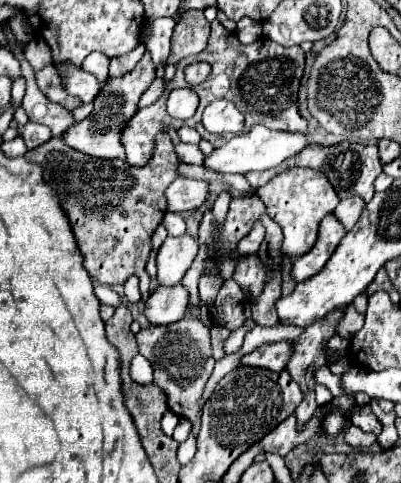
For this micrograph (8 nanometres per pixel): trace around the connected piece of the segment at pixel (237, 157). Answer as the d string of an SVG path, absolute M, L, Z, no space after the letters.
M254 125L250 131L236 135L234 139L214 149L210 155L206 155L202 167L212 169L216 173L240 173L240 175L246 175L250 171L266 171L266 169L278 167L284 159L300 153L306 145L308 143L306 143L304 133L278 133L262 125Z

